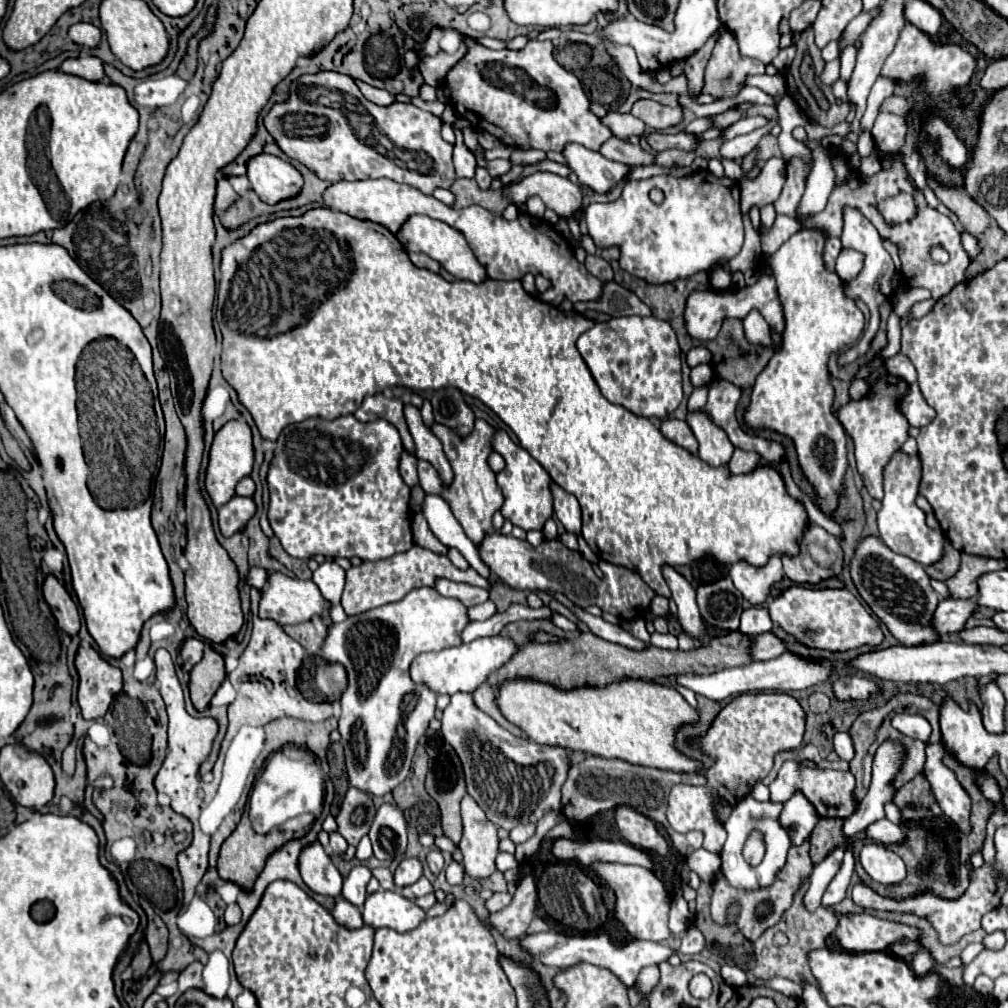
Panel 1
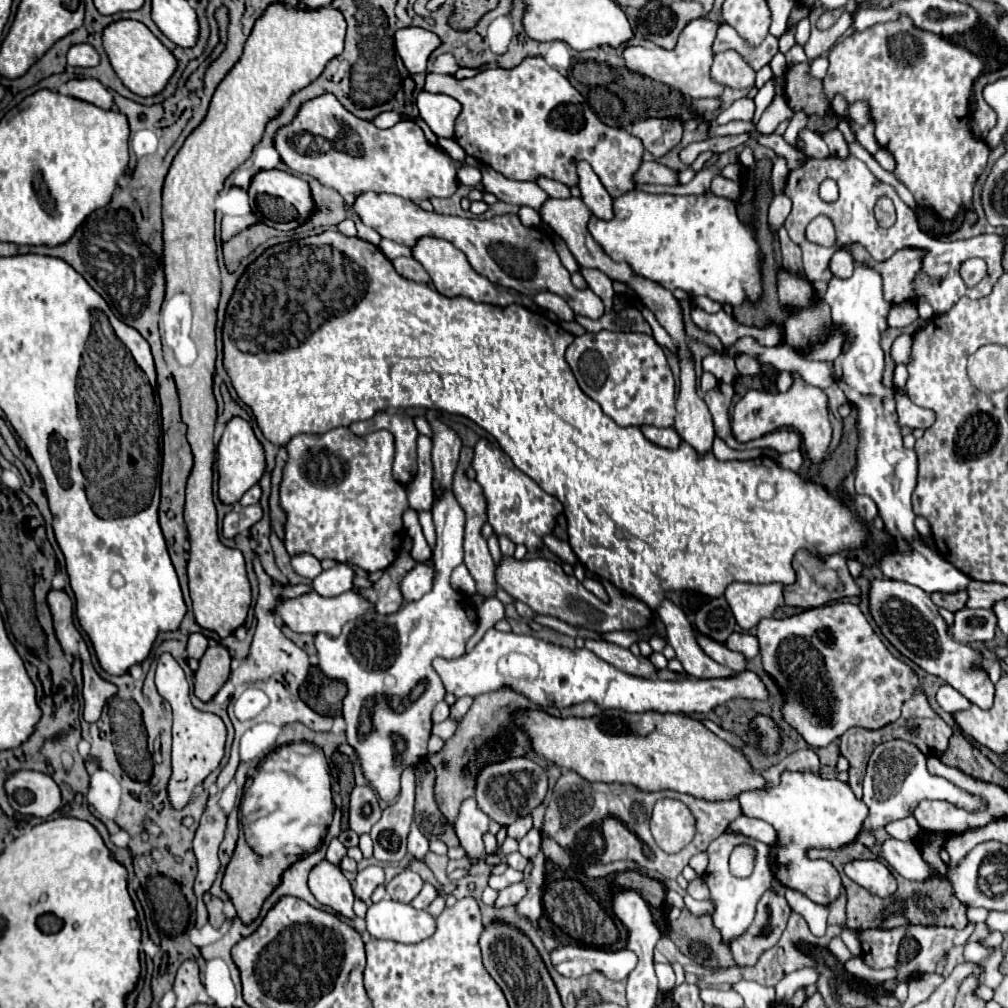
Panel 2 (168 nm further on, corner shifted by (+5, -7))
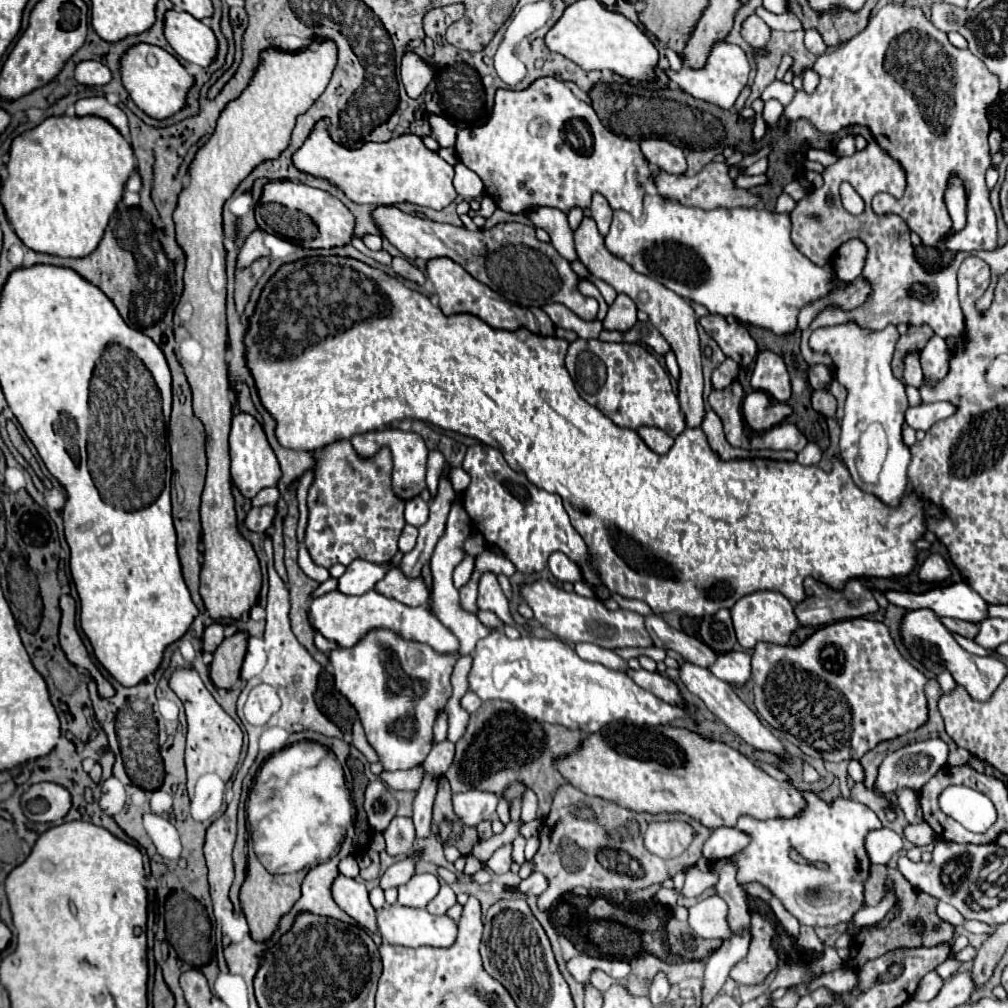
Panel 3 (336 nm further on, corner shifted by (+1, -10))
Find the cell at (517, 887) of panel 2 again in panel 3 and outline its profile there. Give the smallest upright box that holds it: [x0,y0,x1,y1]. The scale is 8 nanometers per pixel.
[513,873,547,895]

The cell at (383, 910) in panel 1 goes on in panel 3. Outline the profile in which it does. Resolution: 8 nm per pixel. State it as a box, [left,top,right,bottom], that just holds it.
[377,903,457,947]

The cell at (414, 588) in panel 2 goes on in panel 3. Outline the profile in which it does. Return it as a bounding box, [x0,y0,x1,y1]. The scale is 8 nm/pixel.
[375,569,429,607]

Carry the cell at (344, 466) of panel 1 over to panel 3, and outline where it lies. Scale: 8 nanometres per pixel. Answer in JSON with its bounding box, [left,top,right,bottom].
[305,439,405,567]

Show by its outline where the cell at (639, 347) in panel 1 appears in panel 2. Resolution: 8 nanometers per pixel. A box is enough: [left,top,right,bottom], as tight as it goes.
[565,330,675,428]

